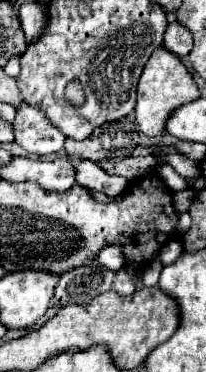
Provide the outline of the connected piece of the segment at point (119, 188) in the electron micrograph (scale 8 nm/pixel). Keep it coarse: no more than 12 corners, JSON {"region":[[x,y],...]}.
{"region":[[95,162],[77,166],[77,182],[89,190],[117,196],[123,176],[107,174]]}

